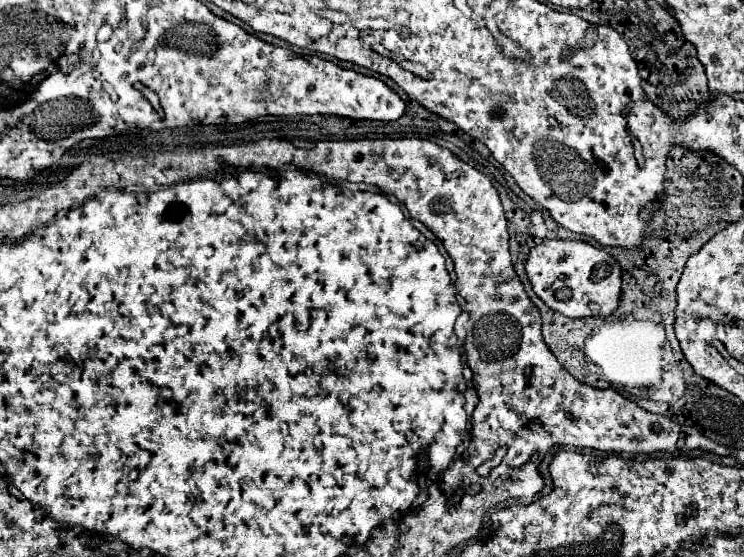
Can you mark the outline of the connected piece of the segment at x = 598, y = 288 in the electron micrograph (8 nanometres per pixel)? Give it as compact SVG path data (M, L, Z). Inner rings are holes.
M543 241L533 247L525 261L527 277L533 291L553 311L567 317L605 317L611 315L621 297L621 269L619 263L605 251L585 241Z

